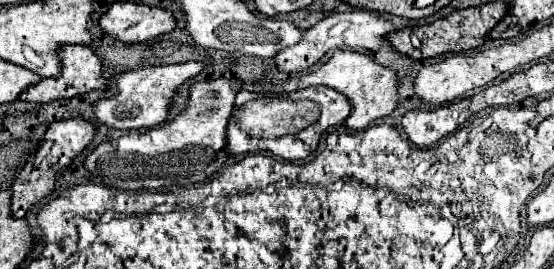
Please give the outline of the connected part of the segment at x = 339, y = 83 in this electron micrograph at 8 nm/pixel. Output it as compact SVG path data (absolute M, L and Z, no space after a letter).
M335 51L333 57L329 57L317 71L311 71L301 77L289 77L287 81L267 81L267 83L253 83L249 89L259 93L291 93L297 89L305 89L311 85L327 85L335 91L343 93L351 103L351 115L343 121L349 129L365 129L375 119L381 119L389 115L397 105L397 75L389 71L387 67L377 65L363 53L355 51Z

